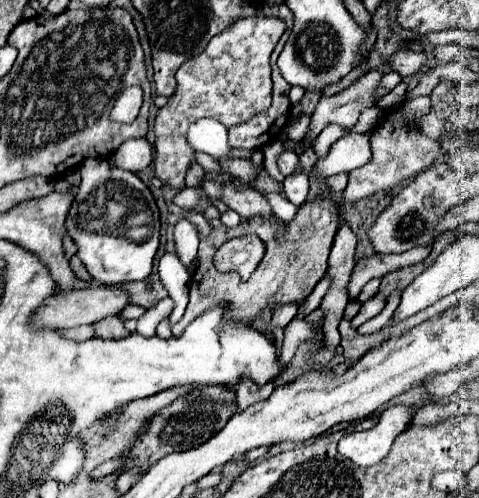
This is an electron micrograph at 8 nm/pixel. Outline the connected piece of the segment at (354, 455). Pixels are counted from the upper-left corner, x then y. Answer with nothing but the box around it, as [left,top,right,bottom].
[337,404,412,468]

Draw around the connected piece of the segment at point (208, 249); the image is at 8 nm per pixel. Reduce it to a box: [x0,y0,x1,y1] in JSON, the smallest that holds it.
[172,200,340,338]

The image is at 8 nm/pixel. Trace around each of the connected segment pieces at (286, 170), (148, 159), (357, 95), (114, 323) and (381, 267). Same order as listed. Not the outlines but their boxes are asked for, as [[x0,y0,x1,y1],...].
[[278,150,300,176],[112,138,154,172],[304,70,382,140],[94,316,130,338],[348,246,430,300]]

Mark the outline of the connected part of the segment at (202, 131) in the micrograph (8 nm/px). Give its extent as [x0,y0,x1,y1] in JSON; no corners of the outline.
[188,118,232,160]

